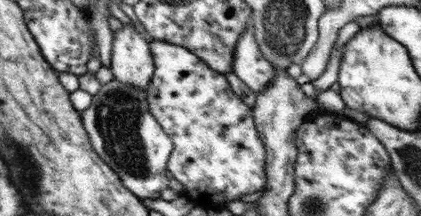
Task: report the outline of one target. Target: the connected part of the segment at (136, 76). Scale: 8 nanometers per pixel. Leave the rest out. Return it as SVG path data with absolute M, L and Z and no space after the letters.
M123 25L113 35L110 68L114 79L146 91L155 70L148 41L130 25Z

